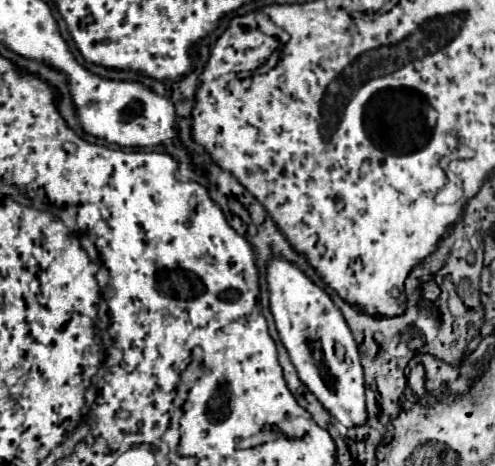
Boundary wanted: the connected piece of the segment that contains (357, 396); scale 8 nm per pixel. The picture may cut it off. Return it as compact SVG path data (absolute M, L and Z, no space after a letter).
M272 259L268 263L268 287L270 287L270 309L276 321L276 329L280 339L298 371L300 381L314 393L314 397L324 405L324 409L344 427L358 427L366 423L366 397L364 397L364 373L360 365L358 345L336 305L324 293L324 289L316 287L298 267L284 259Z

